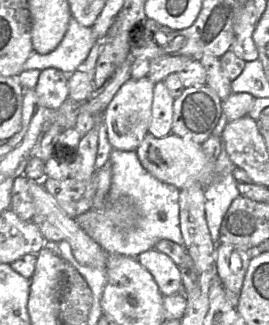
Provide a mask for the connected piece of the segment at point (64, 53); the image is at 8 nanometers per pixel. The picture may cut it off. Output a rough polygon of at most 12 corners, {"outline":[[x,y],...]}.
{"outline":[[71,18],[59,45],[48,54],[33,51],[22,71],[78,70],[97,40]]}

